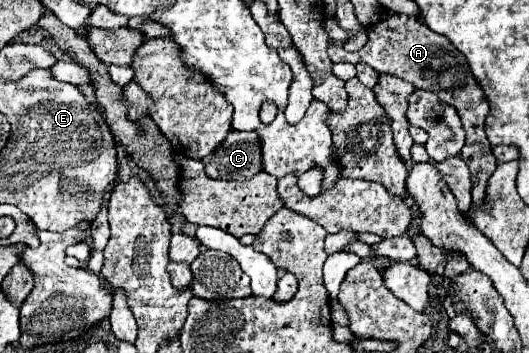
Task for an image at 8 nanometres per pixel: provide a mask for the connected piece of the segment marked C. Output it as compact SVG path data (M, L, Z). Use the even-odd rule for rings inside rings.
M229 131L225 141L203 159L205 171L213 179L245 181L263 171L261 139L257 131Z

